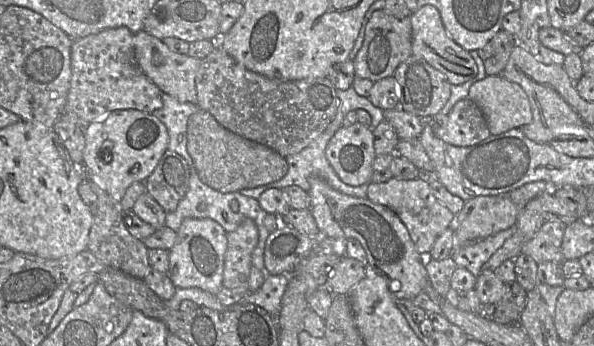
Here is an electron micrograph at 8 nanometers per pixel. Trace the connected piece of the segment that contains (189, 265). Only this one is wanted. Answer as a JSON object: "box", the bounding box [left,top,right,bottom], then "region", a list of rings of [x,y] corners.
{"box":[167,218,227,294],"region":[[[187,218],[182,221],[174,245],[169,252],[167,275],[176,288],[199,288],[216,294],[222,287],[224,256],[227,248],[226,232],[210,218]]]}

